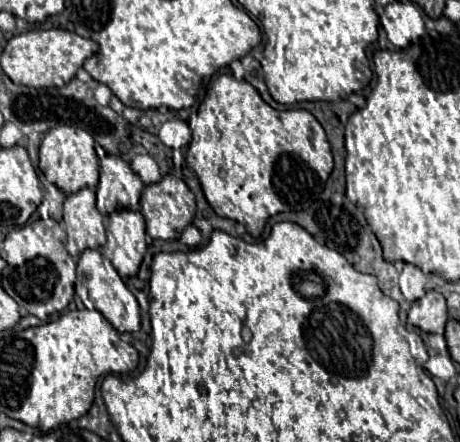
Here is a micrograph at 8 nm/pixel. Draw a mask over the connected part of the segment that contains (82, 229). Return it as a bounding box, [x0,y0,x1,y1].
[60,189,105,257]

